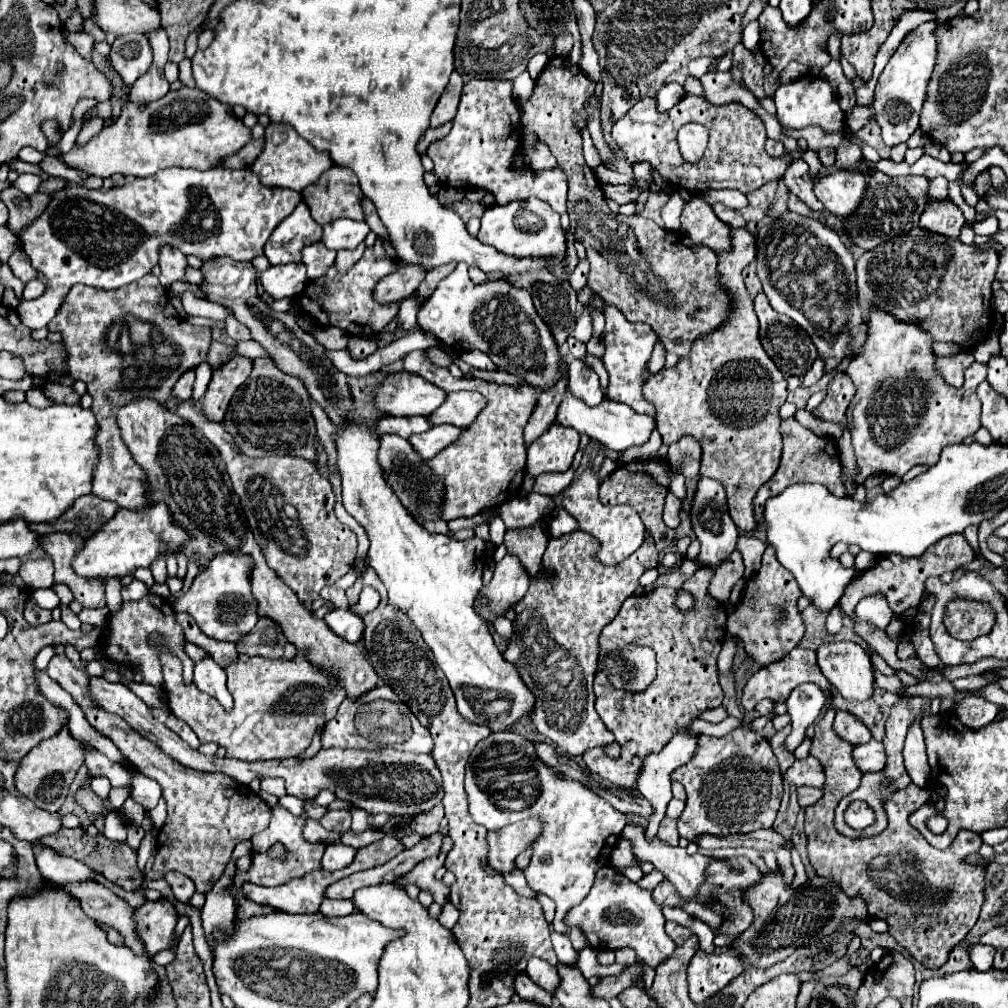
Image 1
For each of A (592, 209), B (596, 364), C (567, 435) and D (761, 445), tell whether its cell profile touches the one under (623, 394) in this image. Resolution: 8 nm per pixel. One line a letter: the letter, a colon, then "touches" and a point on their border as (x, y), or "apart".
A: touches (634, 321)
B: touches (607, 373)
C: apart
D: touches (647, 400)

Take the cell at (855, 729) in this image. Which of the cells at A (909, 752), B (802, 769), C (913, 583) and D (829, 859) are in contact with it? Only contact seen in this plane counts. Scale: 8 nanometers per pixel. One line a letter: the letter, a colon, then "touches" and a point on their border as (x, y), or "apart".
A: apart
B: apart
C: apart
D: touches (839, 735)

